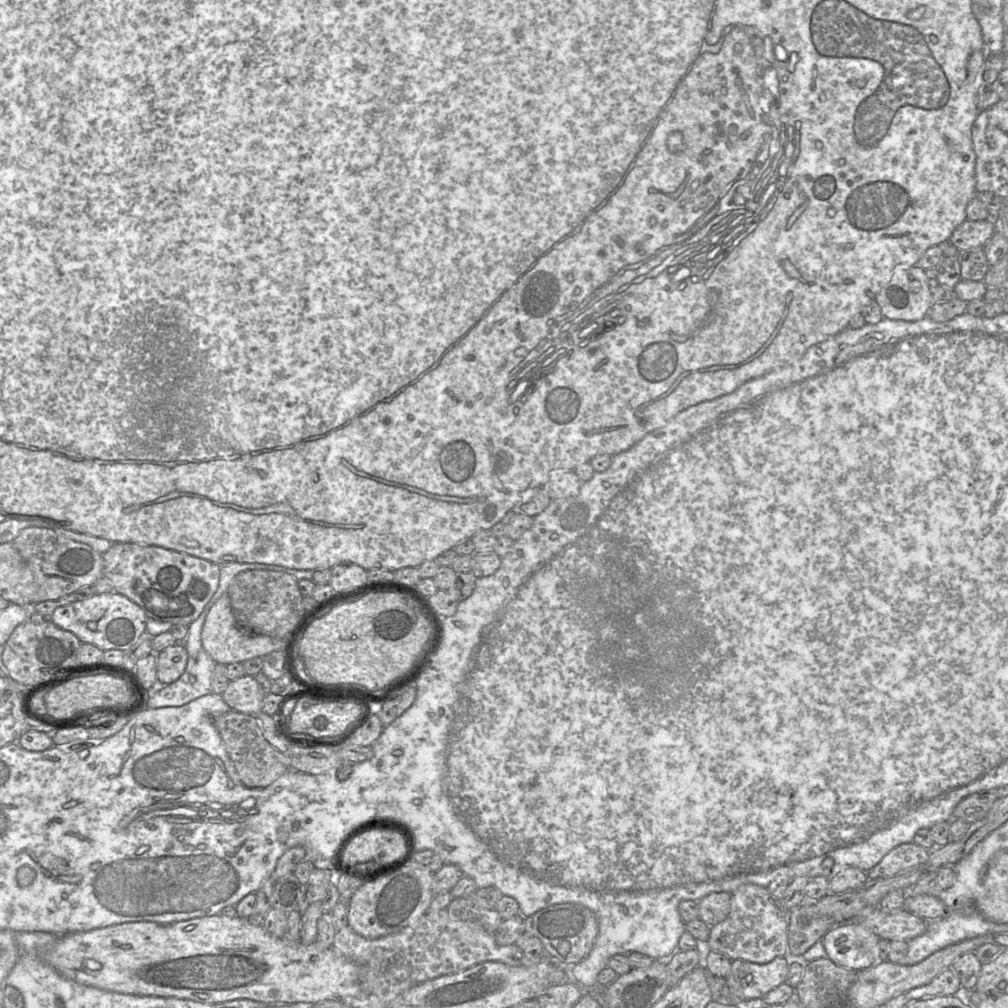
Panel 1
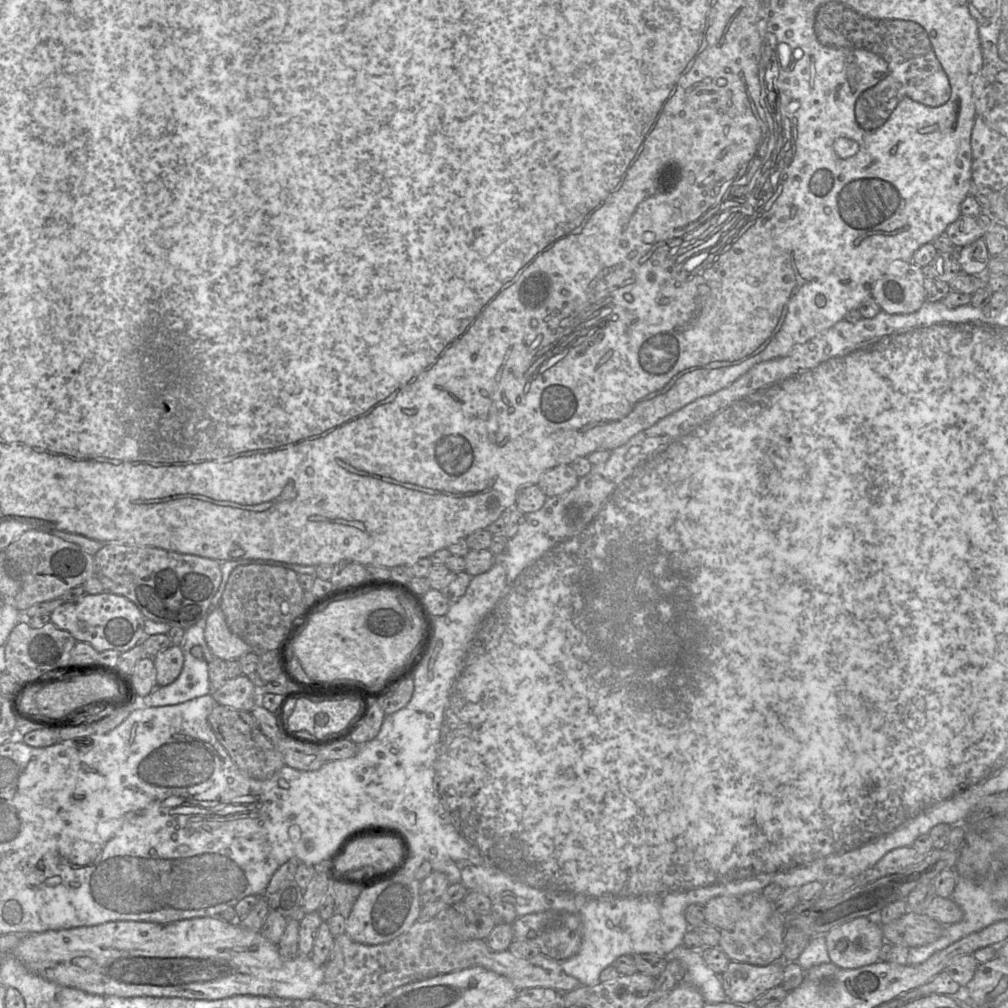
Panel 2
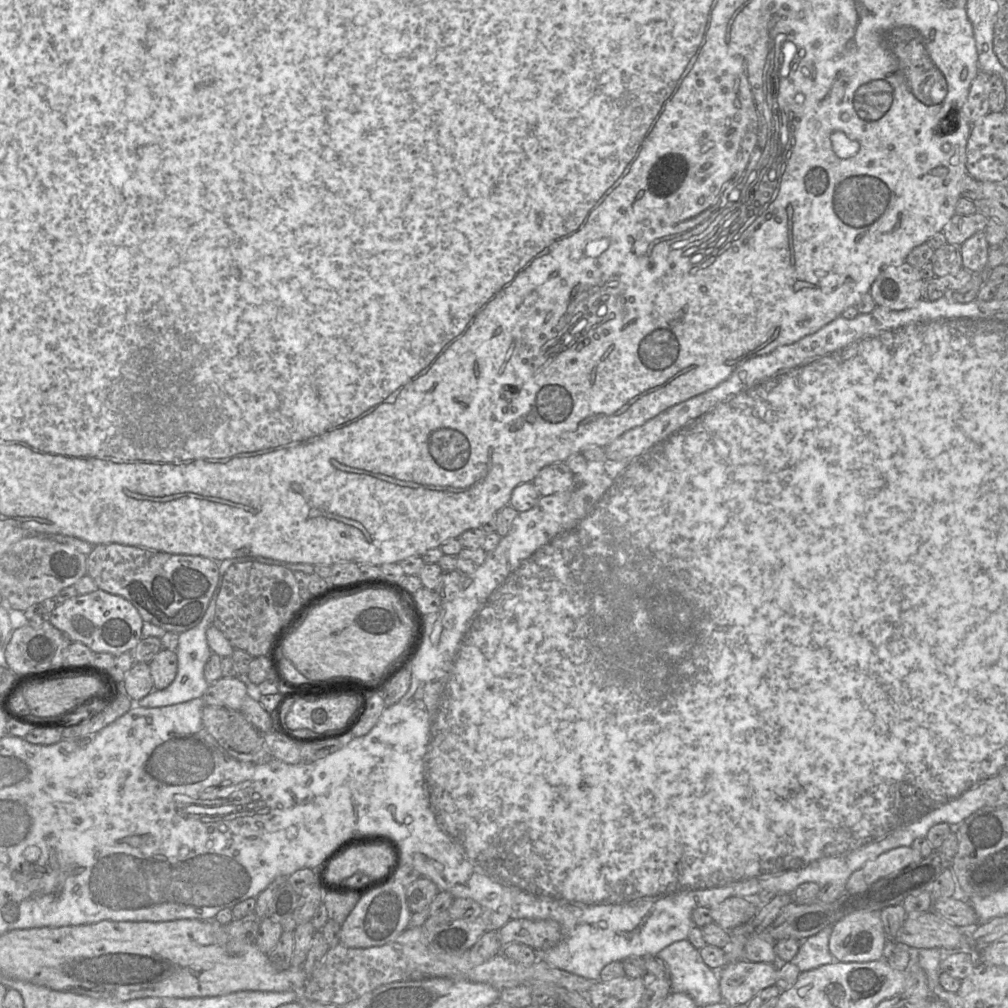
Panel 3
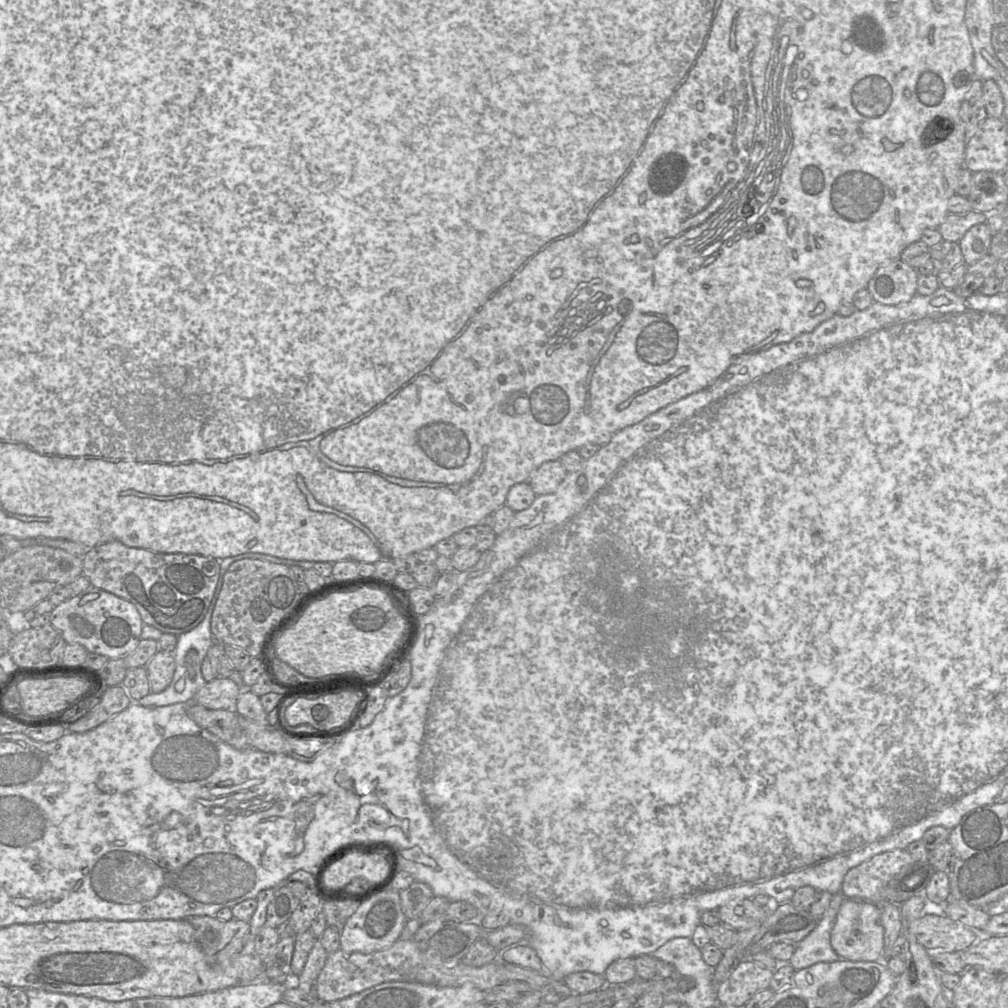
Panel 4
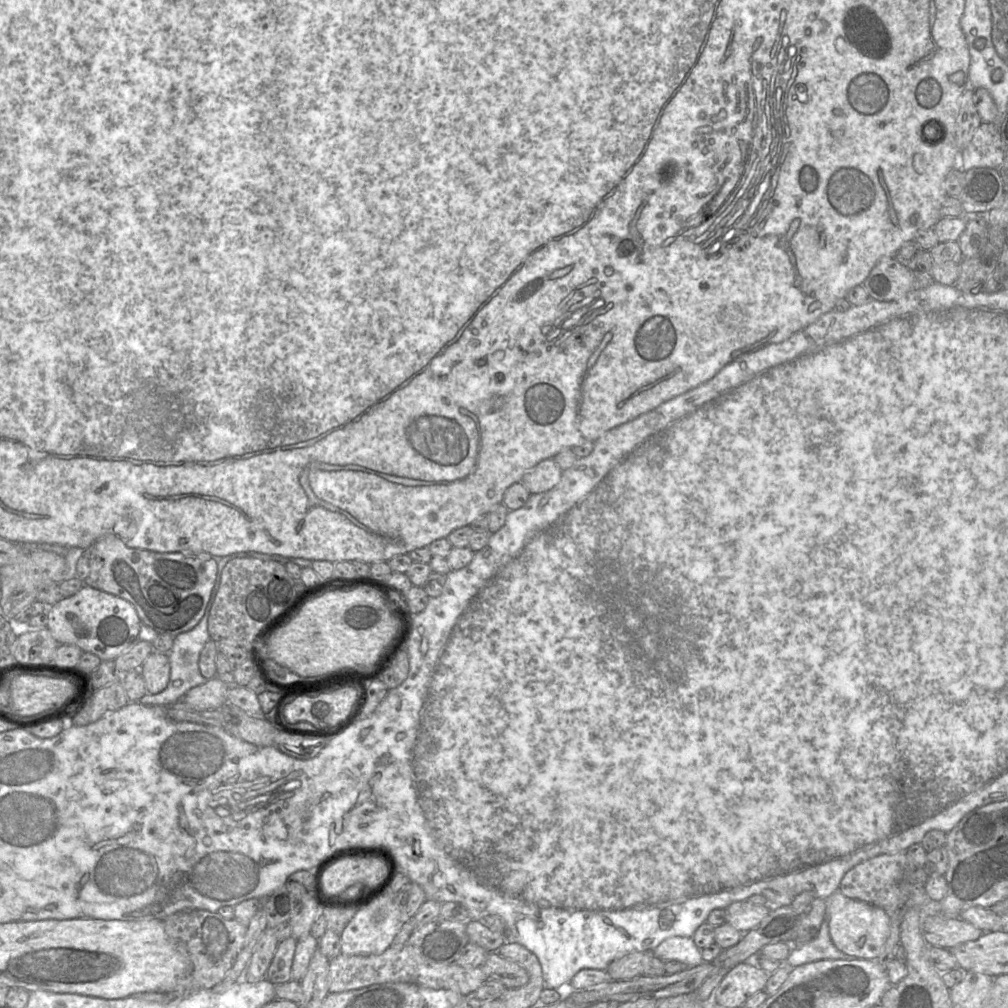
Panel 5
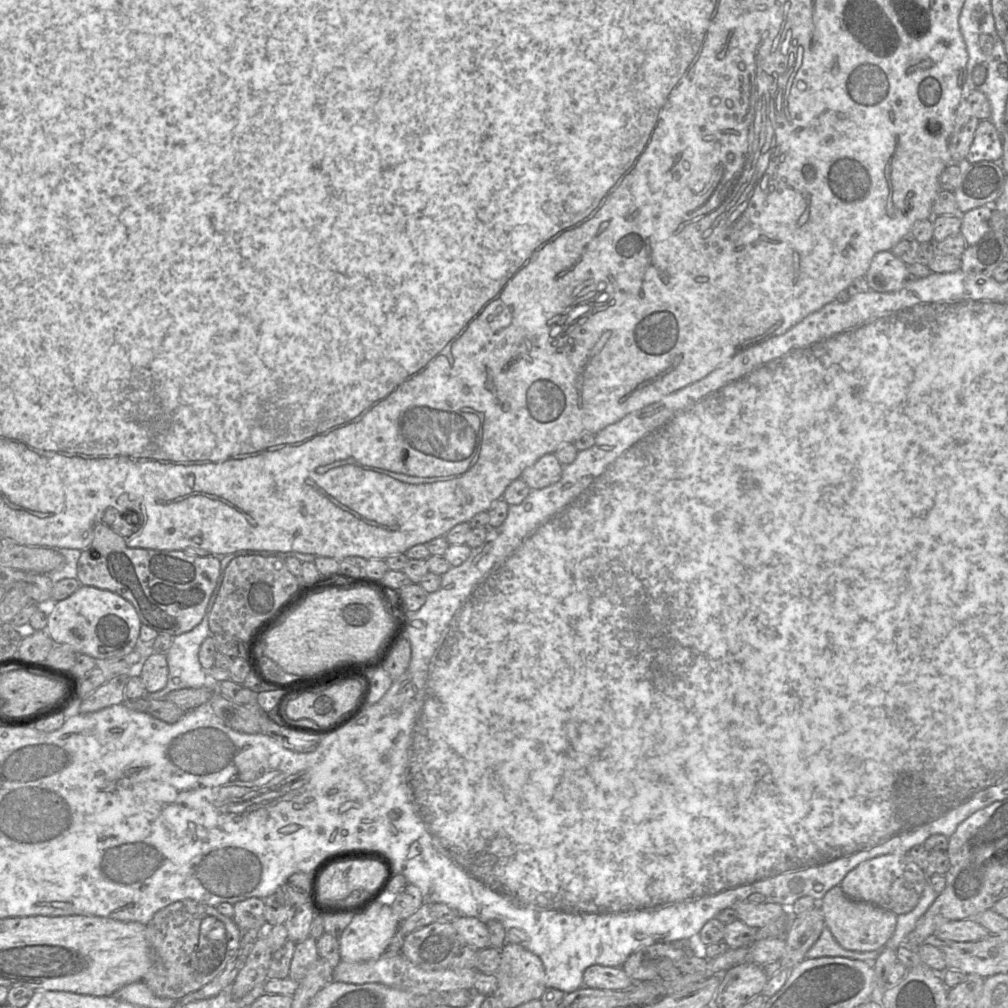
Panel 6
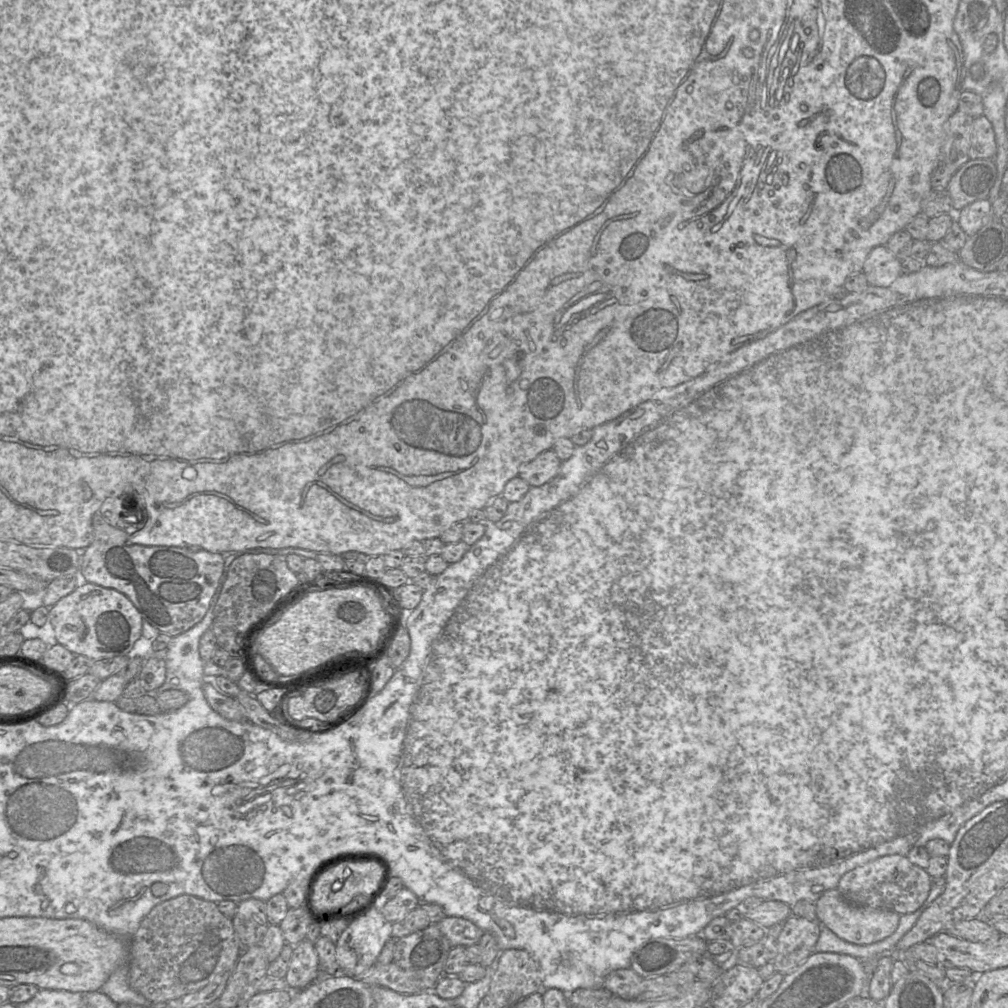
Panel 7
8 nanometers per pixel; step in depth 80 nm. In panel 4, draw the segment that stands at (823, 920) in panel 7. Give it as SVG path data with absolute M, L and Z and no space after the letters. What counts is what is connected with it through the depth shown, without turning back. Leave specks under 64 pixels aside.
M844 899L830 933L830 944L840 960L879 961L884 951L884 928L881 907L869 901Z

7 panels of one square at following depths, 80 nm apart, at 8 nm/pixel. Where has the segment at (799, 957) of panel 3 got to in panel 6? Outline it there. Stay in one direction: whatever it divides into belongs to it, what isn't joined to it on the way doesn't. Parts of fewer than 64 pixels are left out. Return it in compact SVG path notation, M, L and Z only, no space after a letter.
M824 922L824 927L822 929L820 936L807 951L806 958L813 959L824 956L845 957L853 960L865 961L870 965L872 965L873 967L873 962L882 952L882 950L883 947L878 950L868 951L868 952L857 952L857 951L846 950L838 944L838 942L835 940L831 931L825 925Z

